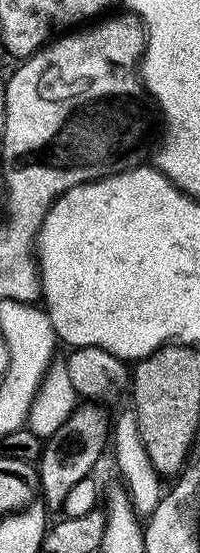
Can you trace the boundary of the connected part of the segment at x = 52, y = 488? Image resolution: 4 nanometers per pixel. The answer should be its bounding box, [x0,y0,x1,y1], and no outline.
[36,401,111,512]

